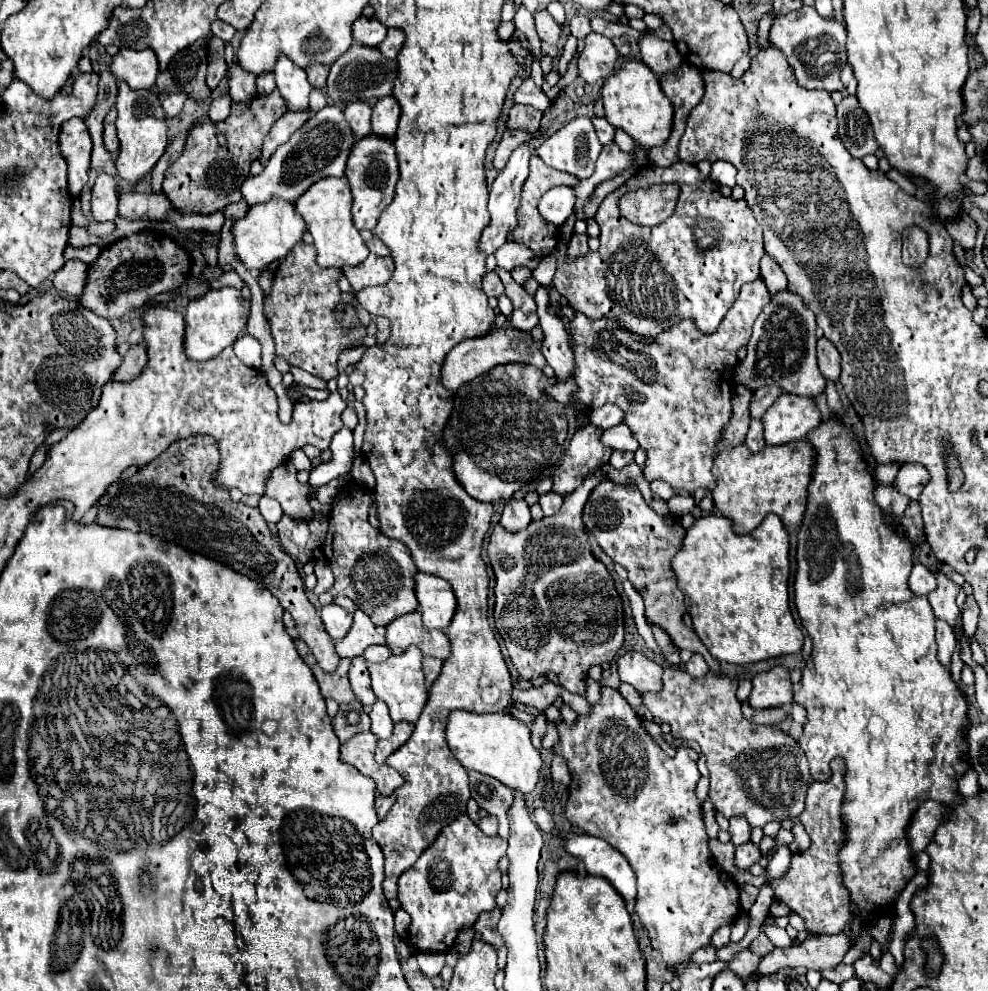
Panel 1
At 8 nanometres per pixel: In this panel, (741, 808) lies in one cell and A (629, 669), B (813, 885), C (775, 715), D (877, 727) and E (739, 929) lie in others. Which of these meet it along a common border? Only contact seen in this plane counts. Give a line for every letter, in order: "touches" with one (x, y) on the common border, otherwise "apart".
A: touches (662, 684)
B: touches (805, 799)
C: touches (754, 722)
D: touches (807, 760)
E: apart

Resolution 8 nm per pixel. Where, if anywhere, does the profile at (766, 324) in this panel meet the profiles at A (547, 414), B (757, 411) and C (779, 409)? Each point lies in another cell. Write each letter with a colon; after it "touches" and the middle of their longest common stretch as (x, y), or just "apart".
A: apart
B: touches (769, 386)
C: touches (797, 394)

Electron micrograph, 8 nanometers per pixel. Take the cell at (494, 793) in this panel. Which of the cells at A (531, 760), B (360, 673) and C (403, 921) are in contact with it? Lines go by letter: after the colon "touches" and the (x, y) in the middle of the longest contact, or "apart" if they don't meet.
A: touches (493, 777)
B: apart
C: apart

